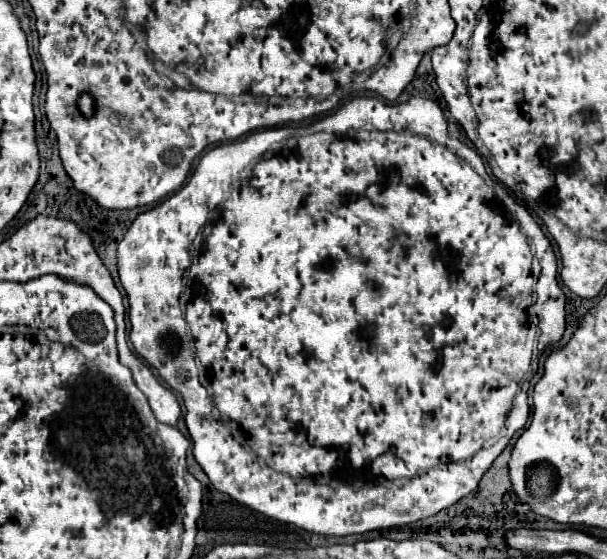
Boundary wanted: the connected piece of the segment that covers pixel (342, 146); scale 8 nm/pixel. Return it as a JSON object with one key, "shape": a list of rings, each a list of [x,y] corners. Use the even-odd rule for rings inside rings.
{"shape":[[[356,96],[356,98],[352,98],[352,100],[350,100],[350,102],[346,102],[346,104],[344,104],[344,106],[342,106],[342,108],[340,108],[340,110],[338,110],[338,112],[336,112],[336,114],[330,114],[330,116],[326,116],[326,118],[322,118],[322,120],[318,120],[318,122],[316,122],[316,124],[320,124],[320,122],[322,122],[322,124],[324,124],[324,130],[332,130],[332,134],[330,134],[330,132],[314,132],[314,134],[310,134],[310,136],[296,136],[296,134],[290,134],[290,136],[286,136],[286,138],[284,138],[284,130],[276,130],[276,128],[274,128],[274,130],[262,130],[262,132],[256,132],[256,134],[252,134],[252,136],[248,136],[248,138],[246,138],[246,140],[238,140],[238,142],[228,142],[228,144],[220,144],[220,146],[216,146],[216,148],[212,148],[212,150],[210,150],[210,152],[206,152],[206,154],[204,154],[204,156],[202,156],[202,158],[200,158],[200,162],[198,162],[198,166],[196,166],[196,170],[194,170],[194,174],[192,174],[192,176],[190,176],[190,180],[188,180],[188,182],[186,182],[186,184],[184,184],[184,186],[182,186],[182,188],[180,188],[180,190],[178,190],[178,192],[174,192],[174,194],[172,194],[172,196],[170,196],[170,198],[166,198],[166,200],[164,200],[164,202],[160,202],[160,204],[158,204],[158,206],[154,206],[154,208],[150,208],[150,210],[146,210],[146,212],[142,212],[142,214],[138,214],[138,218],[136,218],[136,220],[134,220],[134,222],[132,222],[132,226],[130,226],[130,228],[128,228],[128,232],[126,232],[126,236],[124,236],[124,238],[122,238],[122,242],[120,242],[120,244],[118,244],[118,272],[120,272],[120,282],[122,282],[122,286],[124,286],[124,290],[126,290],[126,294],[128,294],[128,300],[130,300],[130,322],[132,322],[132,330],[130,330],[130,340],[132,340],[132,344],[134,344],[134,348],[136,348],[136,352],[138,352],[138,354],[140,354],[140,356],[142,356],[142,358],[144,358],[144,360],[146,360],[146,362],[148,362],[148,364],[152,364],[152,366],[154,366],[154,368],[156,368],[156,370],[158,370],[158,374],[160,374],[160,376],[162,376],[162,380],[164,380],[164,382],[166,382],[166,384],[168,384],[168,386],[170,386],[170,388],[172,388],[172,390],[174,390],[174,392],[178,392],[178,394],[180,394],[180,396],[182,396],[182,400],[184,400],[184,406],[186,406],[186,410],[188,410],[188,412],[186,412],[186,426],[188,426],[188,432],[190,432],[190,436],[192,436],[192,442],[194,442],[194,448],[192,448],[192,452],[194,452],[194,458],[196,458],[196,460],[198,460],[198,464],[200,464],[200,466],[202,466],[202,468],[204,468],[204,472],[206,472],[206,474],[208,474],[208,478],[210,478],[210,482],[212,482],[212,486],[214,486],[214,488],[216,488],[216,490],[220,490],[220,492],[224,492],[224,494],[228,494],[228,496],[230,496],[230,498],[234,498],[234,500],[238,500],[238,502],[240,502],[240,504],[246,504],[246,506],[248,506],[248,508],[252,508],[252,510],[256,510],[256,512],[260,512],[260,514],[264,514],[264,516],[268,516],[268,518],[274,518],[274,520],[280,520],[280,522],[284,522],[284,524],[294,524],[294,526],[296,526],[296,528],[302,528],[302,530],[308,530],[308,532],[316,532],[316,534],[324,534],[324,536],[348,536],[348,534],[364,534],[364,532],[370,532],[370,530],[382,530],[382,528],[394,528],[394,526],[404,526],[404,524],[410,524],[410,522],[418,522],[418,520],[422,520],[422,518],[428,518],[428,516],[434,516],[434,514],[438,514],[438,512],[440,512],[440,510],[444,510],[444,508],[448,508],[448,506],[452,506],[452,504],[454,504],[454,502],[458,502],[458,500],[460,500],[460,498],[464,498],[464,496],[466,496],[466,494],[470,494],[470,492],[474,492],[474,490],[476,490],[476,486],[478,486],[478,482],[480,482],[480,478],[482,478],[482,476],[484,476],[484,472],[486,472],[486,470],[488,470],[488,468],[490,468],[490,466],[492,466],[492,462],[494,462],[494,460],[496,460],[496,456],[498,456],[498,454],[500,454],[500,452],[502,452],[502,450],[504,450],[504,446],[506,446],[506,444],[508,444],[508,440],[510,440],[510,436],[512,436],[512,434],[514,434],[514,432],[516,432],[516,430],[520,430],[520,428],[522,428],[522,426],[524,426],[524,424],[526,424],[526,420],[528,420],[528,414],[530,414],[530,406],[528,406],[528,386],[530,386],[530,378],[532,378],[532,376],[534,376],[534,374],[536,374],[536,362],[538,362],[538,360],[540,360],[540,356],[542,356],[542,352],[544,352],[544,350],[546,350],[546,346],[550,346],[550,344],[554,344],[554,342],[560,342],[560,340],[562,340],[562,334],[564,334],[564,330],[566,330],[566,308],[564,308],[564,306],[566,306],[566,298],[564,298],[564,292],[562,292],[562,290],[560,290],[560,286],[558,286],[558,279],[557,279],[557,276],[558,276],[558,272],[557,272],[557,269],[558,269],[558,266],[557,266],[557,263],[558,263],[558,260],[557,260],[557,258],[556,258],[556,254],[554,254],[554,250],[552,250],[552,244],[550,244],[550,248],[548,248],[548,238],[546,238],[546,236],[544,236],[544,232],[542,232],[542,230],[540,230],[540,228],[538,228],[538,224],[536,224],[536,222],[534,222],[534,220],[532,220],[532,216],[530,216],[530,214],[528,214],[528,212],[526,212],[526,210],[524,210],[524,208],[520,208],[520,206],[518,206],[518,204],[516,204],[516,212],[506,212],[506,210],[504,210],[504,206],[502,206],[502,202],[500,202],[500,200],[498,200],[498,196],[496,196],[496,186],[492,186],[492,184],[488,184],[488,180],[486,180],[486,176],[488,176],[488,172],[486,172],[486,166],[484,166],[484,162],[482,162],[482,158],[480,158],[480,154],[478,154],[478,152],[476,152],[476,150],[472,150],[472,148],[468,148],[468,146],[466,146],[466,144],[462,144],[462,142],[460,142],[460,140],[454,140],[454,138],[450,138],[450,136],[448,136],[448,130],[446,130],[446,118],[444,118],[444,112],[442,112],[442,108],[440,108],[440,106],[438,106],[438,104],[436,104],[436,102],[434,102],[434,100],[430,100],[430,98],[422,98],[422,96],[416,96],[416,98],[410,98],[410,100],[406,100],[406,102],[400,102],[400,104],[388,104],[388,102],[384,102],[384,100],[380,100],[380,98],[366,98],[366,96]],[[194,238],[196,238],[196,240],[200,240],[200,242],[202,242],[202,244],[200,244],[200,246],[198,246],[198,248],[193,248],[193,243],[192,243],[192,240],[194,240]],[[186,268],[188,268],[188,304],[186,304],[186,306],[183,306],[183,305],[181,305],[181,303],[180,303],[180,295],[181,295],[181,293],[182,293],[182,290],[183,290],[183,284],[182,284],[182,280],[183,280],[183,276],[184,276],[184,270],[186,270]],[[530,306],[532,306],[532,308],[534,308],[534,312],[536,312],[536,314],[538,314],[538,317],[537,317],[537,316],[536,316],[536,315],[529,315],[529,312],[528,312],[528,308],[530,308]],[[168,336],[174,336],[174,348],[172,348],[172,352],[166,352],[166,348],[164,348],[164,344],[166,344],[166,338],[168,338]],[[208,368],[210,368],[210,370],[212,370],[212,374],[214,374],[214,376],[212,376],[212,392],[214,392],[214,394],[212,394],[212,397],[211,397],[211,395],[210,395],[210,393],[209,393],[209,392],[208,392],[208,388],[207,388],[207,387],[205,387],[205,386],[204,386],[204,385],[203,385],[203,384],[202,384],[202,383],[201,383],[201,382],[200,382],[200,377],[201,377],[201,375],[204,375],[204,376],[206,376],[206,378],[207,378],[207,379],[208,379],[208,378],[209,378],[209,370],[208,370]],[[214,406],[216,406],[216,408],[218,408],[218,412],[220,412],[220,420],[222,420],[222,422],[224,422],[224,424],[226,424],[226,426],[230,426],[230,428],[226,428],[226,426],[224,426],[224,424],[222,424],[222,422],[220,422],[220,420],[216,420],[216,418],[214,418]],[[502,426],[508,426],[508,428],[510,428],[510,432],[508,432],[508,436],[504,436],[504,438],[500,438],[500,430],[502,430]],[[330,446],[352,446],[352,450],[338,450],[338,448],[330,448]]]}

